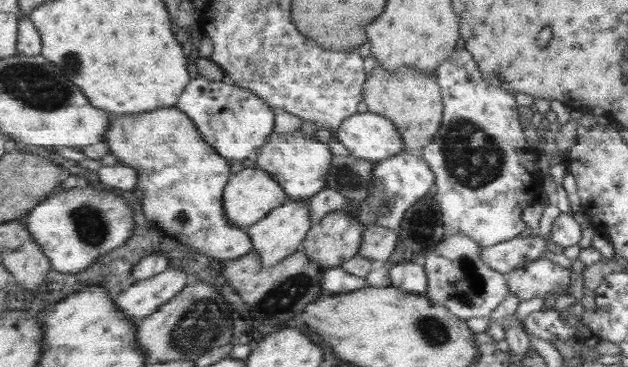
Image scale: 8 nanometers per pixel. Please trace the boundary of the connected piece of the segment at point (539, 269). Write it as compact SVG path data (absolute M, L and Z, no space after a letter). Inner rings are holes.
M540 257L505 274L509 293L521 301L532 297L558 297L567 291L570 283L570 267L564 268Z

